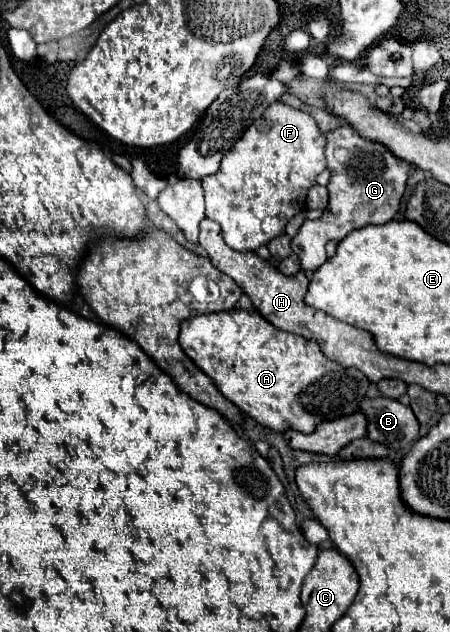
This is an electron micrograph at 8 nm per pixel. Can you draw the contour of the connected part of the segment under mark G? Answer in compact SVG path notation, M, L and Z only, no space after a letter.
M348 125L328 131L326 141L326 159L332 173L328 183L328 209L318 221L304 221L292 239L292 251L298 255L304 271L314 271L326 261L324 245L330 239L342 241L350 231L364 225L388 223L398 211L410 171L408 163L396 159L384 145L356 135L356 131L352 131Z

